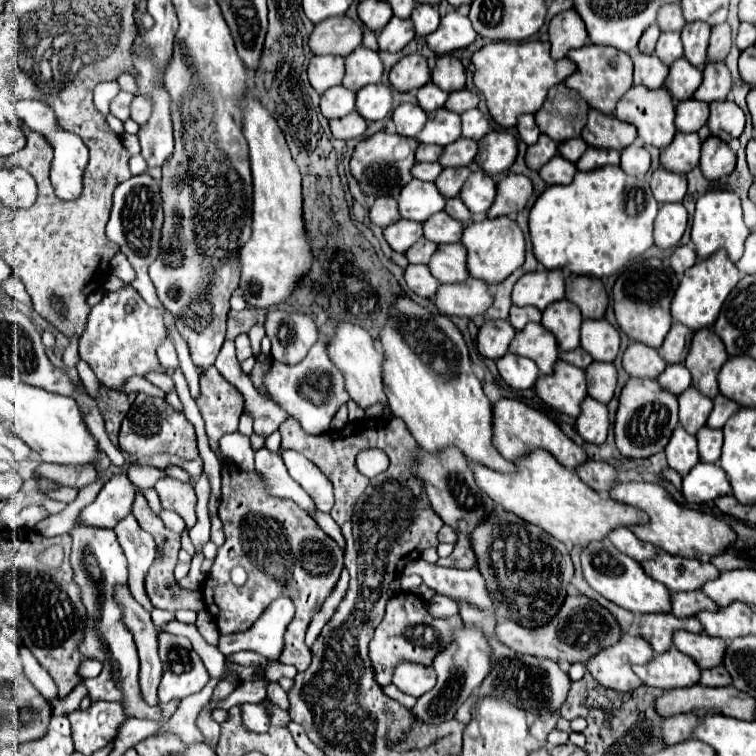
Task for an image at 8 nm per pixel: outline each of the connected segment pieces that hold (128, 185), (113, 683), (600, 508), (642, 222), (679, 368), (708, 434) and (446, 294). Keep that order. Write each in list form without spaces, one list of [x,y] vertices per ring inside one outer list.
[[[136,175],[130,177],[128,181],[120,183],[114,189],[114,205],[112,205],[112,213],[110,213],[110,221],[106,227],[106,235],[110,235],[110,239],[114,243],[118,243],[120,251],[130,259],[130,263],[136,269],[136,279],[132,281],[132,285],[136,287],[136,291],[142,295],[142,299],[154,307],[166,313],[166,309],[162,307],[162,303],[158,303],[158,295],[152,289],[152,281],[148,277],[148,265],[158,257],[160,253],[160,227],[162,227],[162,199],[160,199],[160,187],[158,183],[148,175]]]
[[[84,525],[74,527],[70,563],[74,569],[74,583],[78,583],[80,587],[80,599],[86,609],[84,637],[82,637],[82,643],[78,645],[78,651],[82,651],[82,655],[86,655],[88,659],[96,659],[104,665],[98,677],[84,679],[84,685],[88,687],[92,701],[96,699],[116,701],[124,707],[124,713],[128,717],[160,721],[164,705],[162,703],[148,705],[142,699],[142,693],[138,687],[140,661],[138,661],[136,645],[130,635],[130,629],[122,623],[122,605],[114,601],[116,587],[128,585],[126,555],[116,541],[116,533],[112,529],[94,529]]]
[[[534,449],[524,457],[518,457],[518,461],[514,461],[516,471],[512,473],[500,473],[472,461],[468,463],[474,473],[474,481],[492,501],[542,527],[546,533],[564,543],[572,541],[574,545],[586,545],[590,541],[604,539],[614,527],[646,523],[646,515],[640,509],[596,493],[578,479],[574,469],[566,469],[544,449]]]
[[[620,167],[576,173],[570,185],[550,185],[530,209],[530,239],[536,259],[546,269],[568,269],[576,275],[610,277],[630,259],[654,245],[652,223],[658,203],[648,181],[628,177]]]
[[[684,363],[680,365],[666,365],[666,371],[662,375],[658,375],[658,383],[662,387],[666,387],[668,391],[672,391],[674,395],[680,395],[682,391],[686,391],[692,383],[692,375],[686,369]]]
[[[702,427],[696,433],[698,439],[698,451],[700,451],[700,461],[704,463],[716,463],[722,453],[722,431],[712,429],[712,427]]]
[[[468,277],[456,285],[440,285],[436,293],[436,307],[442,315],[448,317],[456,315],[474,319],[484,315],[492,303],[494,295],[490,293],[490,285],[476,277]]]

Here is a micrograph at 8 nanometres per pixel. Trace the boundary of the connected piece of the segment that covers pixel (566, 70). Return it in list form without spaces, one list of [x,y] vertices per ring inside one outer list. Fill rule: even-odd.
[[[542,41],[488,43],[472,55],[472,63],[474,87],[484,95],[492,119],[502,127],[514,127],[522,113],[536,113],[542,101],[546,101],[548,89],[564,83],[564,79],[576,71],[576,65],[568,57],[554,61],[550,57],[550,43]]]

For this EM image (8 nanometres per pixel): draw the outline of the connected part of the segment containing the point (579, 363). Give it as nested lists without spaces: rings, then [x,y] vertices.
[[[578,347],[578,349],[574,349],[574,351],[562,351],[562,353],[560,353],[560,359],[566,361],[566,363],[576,365],[576,367],[580,367],[580,369],[586,369],[586,367],[594,361],[592,355],[586,353],[582,347]]]

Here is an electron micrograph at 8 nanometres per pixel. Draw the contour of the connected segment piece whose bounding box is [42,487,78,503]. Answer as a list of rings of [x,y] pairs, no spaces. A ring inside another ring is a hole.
[[[62,487],[60,491],[54,491],[54,493],[46,493],[46,491],[42,491],[46,497],[50,497],[50,499],[58,499],[58,501],[64,501],[64,503],[70,503],[70,501],[74,501],[76,499],[76,495],[78,495],[78,489],[72,489],[72,487]]]

